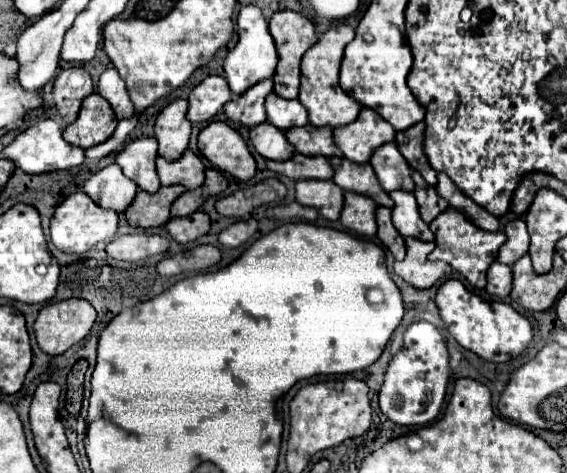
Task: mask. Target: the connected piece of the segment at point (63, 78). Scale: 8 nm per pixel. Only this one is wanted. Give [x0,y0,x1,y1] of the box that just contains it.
[53,69,93,123]

